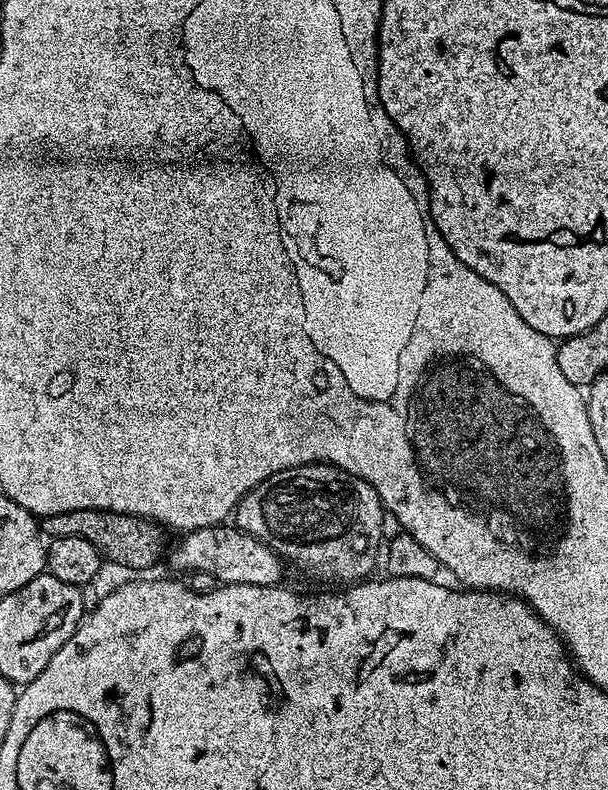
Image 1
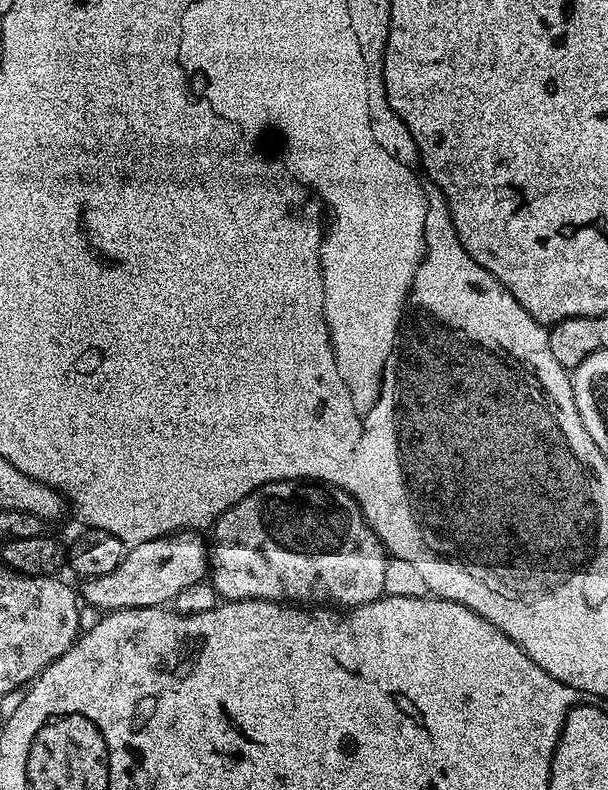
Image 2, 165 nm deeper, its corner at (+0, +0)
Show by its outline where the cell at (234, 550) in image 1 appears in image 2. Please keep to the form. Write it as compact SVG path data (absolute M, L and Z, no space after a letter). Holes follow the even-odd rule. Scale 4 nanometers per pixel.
M185 530L183 532L171 532L169 536L159 536L150 542L131 545L125 551L122 562L110 570L110 574L102 574L93 580L84 580L79 585L78 592L83 603L92 608L101 608L101 613L117 612L127 608L159 608L167 605L186 586L194 586L201 583L210 572L210 548L199 531Z

